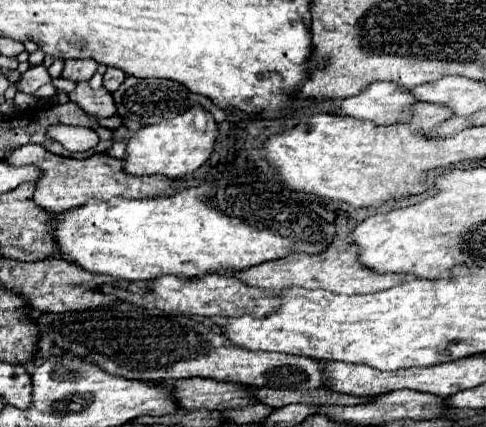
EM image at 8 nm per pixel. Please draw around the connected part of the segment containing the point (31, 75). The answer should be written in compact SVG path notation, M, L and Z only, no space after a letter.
M41 64L41 66L35 66L35 68L29 68L23 76L21 76L21 82L17 82L17 90L19 92L27 92L27 94L35 94L35 90L38 90L43 84L51 82L53 78L49 76L47 68Z

